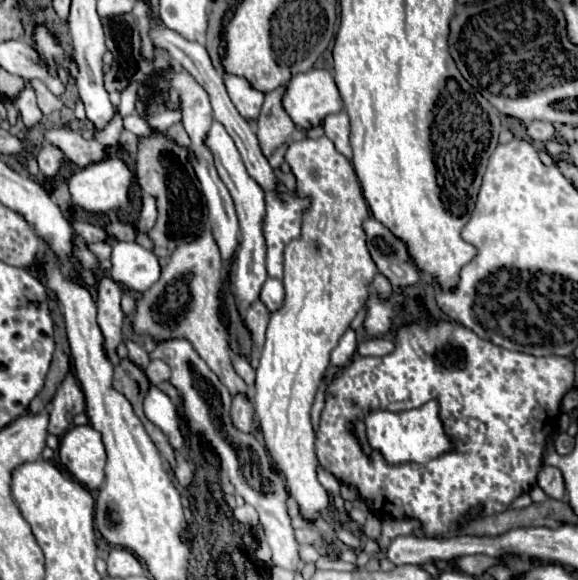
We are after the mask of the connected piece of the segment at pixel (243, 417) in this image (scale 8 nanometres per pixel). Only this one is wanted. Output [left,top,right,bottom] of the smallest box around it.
[230,397,254,433]

